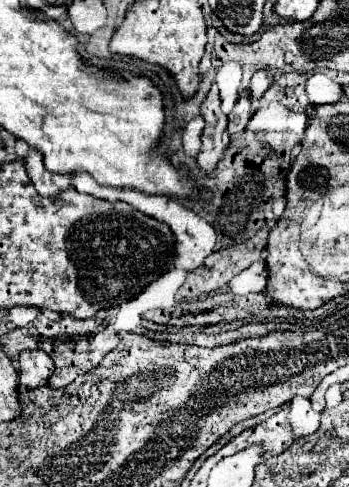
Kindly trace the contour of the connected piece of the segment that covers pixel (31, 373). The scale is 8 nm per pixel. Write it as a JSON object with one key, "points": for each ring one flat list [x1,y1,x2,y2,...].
{"points":[[41,349,21,351,19,363,21,363,19,383,25,385,27,389,39,387,53,373,53,359,45,351,41,351]]}

